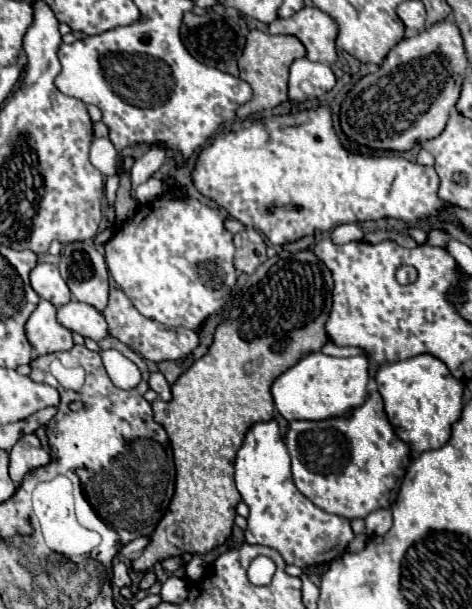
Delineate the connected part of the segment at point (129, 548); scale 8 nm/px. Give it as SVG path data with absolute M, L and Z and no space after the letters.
M148 536L136 538L130 543L124 545L119 551L119 555L124 557L131 557L132 555L133 559L135 559L141 555L143 549L149 544L150 540L151 539Z

